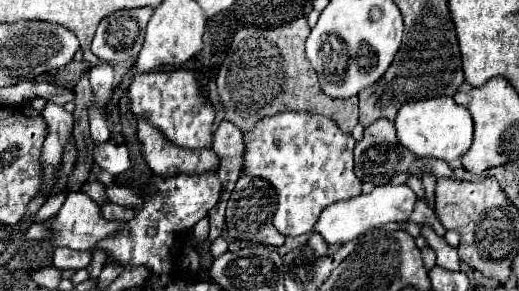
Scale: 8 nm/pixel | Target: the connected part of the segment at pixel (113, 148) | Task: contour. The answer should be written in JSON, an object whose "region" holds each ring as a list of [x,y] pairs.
{"region":[[[115,140],[95,144],[93,158],[95,158],[95,164],[101,170],[105,170],[105,172],[109,172],[113,176],[117,176],[117,174],[121,174],[121,172],[125,172],[125,170],[129,170],[133,166],[127,146],[117,144]]]}

